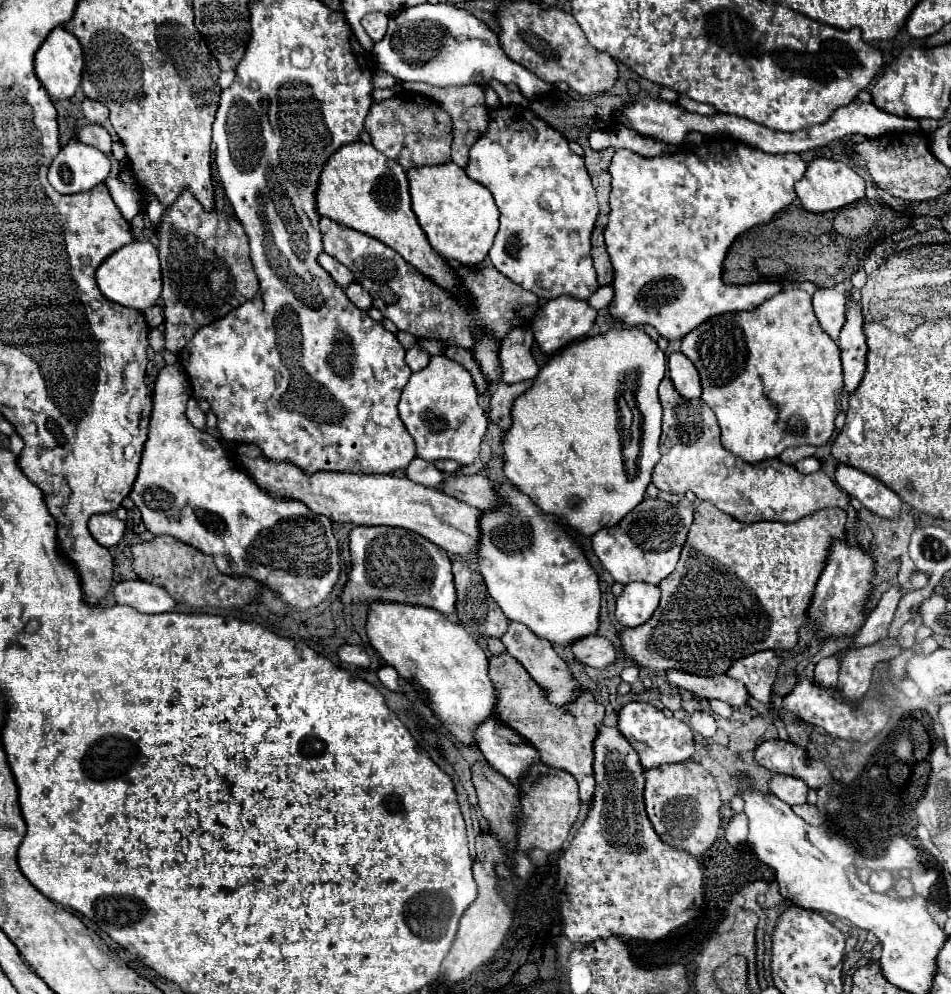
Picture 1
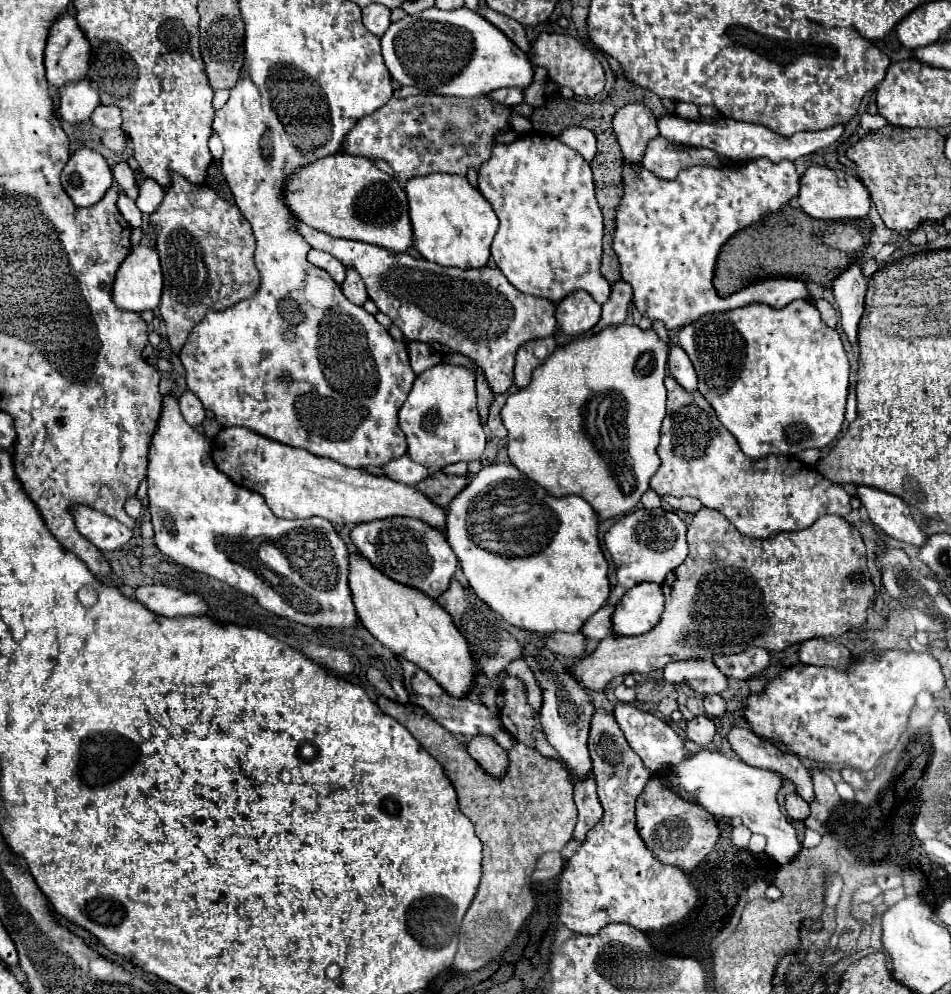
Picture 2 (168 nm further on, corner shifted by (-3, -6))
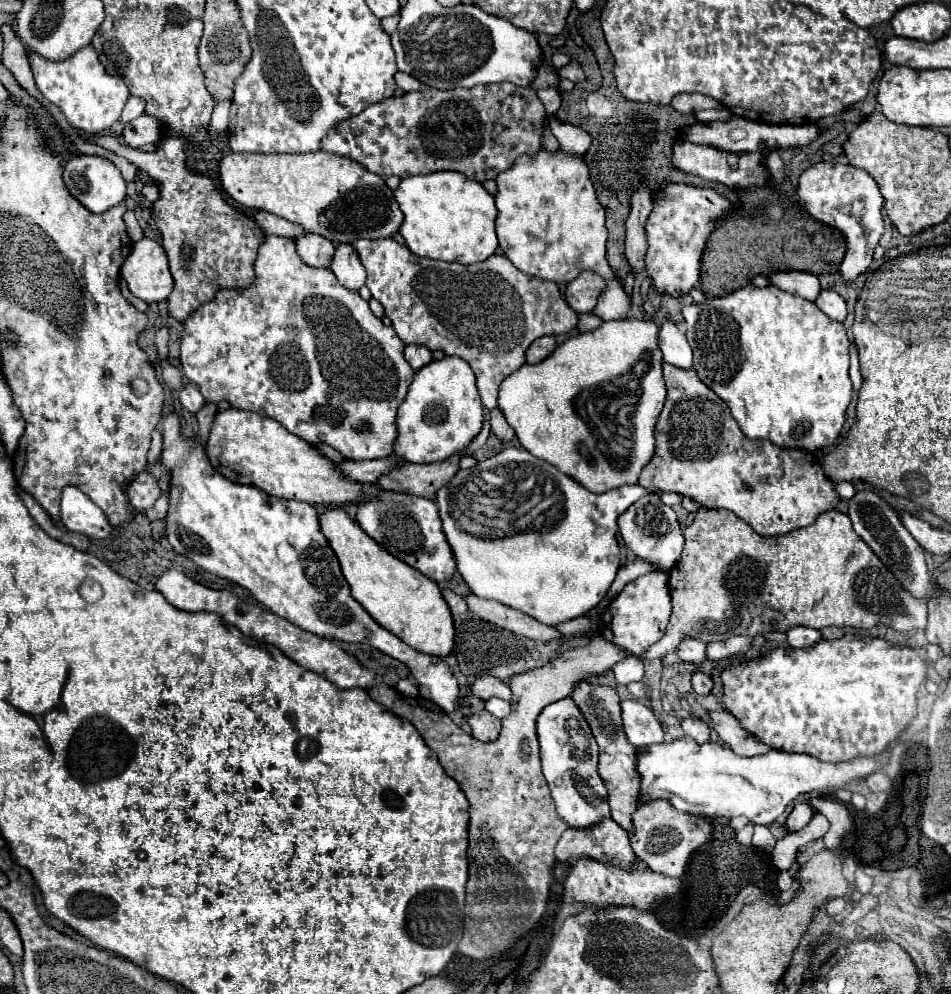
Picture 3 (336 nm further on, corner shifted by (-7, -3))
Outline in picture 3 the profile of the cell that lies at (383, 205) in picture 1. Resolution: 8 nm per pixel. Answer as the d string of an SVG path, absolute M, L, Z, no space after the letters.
M316 151L316 153L304 153L304 155L260 155L260 153L236 153L226 155L220 161L220 181L224 191L240 205L262 209L274 215L280 215L292 223L302 225L308 233L322 235L330 239L332 243L350 243L356 239L382 239L392 237L400 231L400 223L404 221L404 215L398 207L398 201L394 197L394 191L386 187L384 177L368 171L358 161L328 153L328 151Z

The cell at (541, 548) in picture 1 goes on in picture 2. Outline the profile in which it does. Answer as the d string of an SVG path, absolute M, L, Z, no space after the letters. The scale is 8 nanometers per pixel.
M490 464L484 466L478 474L470 476L468 486L456 494L456 498L452 498L452 502L446 508L446 540L450 544L450 548L454 550L464 576L470 582L470 588L474 590L474 594L486 602L496 614L500 614L508 624L516 626L516 628L524 628L524 630L534 630L534 632L580 632L582 624L594 614L598 612L610 592L610 582L608 582L608 562L600 550L600 542L598 542L598 524L600 518L596 514L596 510L580 496L568 494L568 496L548 496L548 492L542 486L536 486L536 482L532 482L530 478L524 478L520 474L520 470L516 470L516 466L510 464Z

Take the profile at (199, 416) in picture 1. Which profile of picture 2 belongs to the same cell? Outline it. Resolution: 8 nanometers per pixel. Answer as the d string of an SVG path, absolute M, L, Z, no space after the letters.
M186 390L186 392L180 396L178 404L180 404L182 416L186 418L186 422L188 422L190 426L200 426L200 424L202 424L202 420L204 420L204 406L202 406L202 402L200 402L190 390Z

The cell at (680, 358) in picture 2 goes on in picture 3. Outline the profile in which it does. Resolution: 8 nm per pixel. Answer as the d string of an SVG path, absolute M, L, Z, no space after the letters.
M672 321L662 323L658 341L660 341L660 349L664 353L666 363L686 369L686 371L692 369L692 349L690 349L684 333L676 327L676 323L672 323Z

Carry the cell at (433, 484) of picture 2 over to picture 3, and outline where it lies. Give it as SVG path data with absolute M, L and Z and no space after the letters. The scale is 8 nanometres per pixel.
M458 455L452 459L446 459L442 463L430 463L430 465L414 465L406 463L404 467L390 471L384 475L384 479L378 479L382 489L388 491L400 491L416 497L424 497L434 501L436 491L444 487L456 473L458 473Z

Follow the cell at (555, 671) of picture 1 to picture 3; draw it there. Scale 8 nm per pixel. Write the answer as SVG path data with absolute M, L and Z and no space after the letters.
M570 697L548 705L538 715L538 741L542 771L548 781L558 815L566 819L574 829L584 829L594 825L602 817L610 817L606 787L596 773L598 745L582 711Z

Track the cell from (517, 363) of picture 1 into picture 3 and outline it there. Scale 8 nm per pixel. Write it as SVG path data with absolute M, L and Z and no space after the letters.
M540 337L536 339L528 351L526 351L526 363L540 363L542 359L546 359L556 347L556 339L554 337Z

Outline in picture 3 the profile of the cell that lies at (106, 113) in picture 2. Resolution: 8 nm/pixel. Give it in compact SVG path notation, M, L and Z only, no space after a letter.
M130 97L122 109L122 115L120 115L120 121L122 123L128 123L132 119L136 119L140 113L144 113L144 99L140 97Z

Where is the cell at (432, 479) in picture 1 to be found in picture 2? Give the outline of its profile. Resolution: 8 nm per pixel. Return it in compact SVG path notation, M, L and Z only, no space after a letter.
M400 456L400 458L394 458L392 462L384 464L382 466L384 470L384 476L390 478L390 480L396 480L396 482L402 482L402 484L408 484L408 486L414 486L416 482L424 480L428 474L432 474L428 468L412 462L408 456Z

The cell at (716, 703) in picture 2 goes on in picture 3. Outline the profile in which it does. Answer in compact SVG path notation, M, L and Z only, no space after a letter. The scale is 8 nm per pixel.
M700 671L692 675L692 689L696 695L710 695L712 691L712 679Z

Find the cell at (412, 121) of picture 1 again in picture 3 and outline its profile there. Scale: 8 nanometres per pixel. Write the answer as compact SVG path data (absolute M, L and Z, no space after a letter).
M496 83L496 85L476 85L472 89L418 89L410 91L404 97L384 99L360 115L338 123L328 135L324 137L322 149L330 153L338 153L350 159L360 161L368 171L374 171L382 177L398 175L424 175L432 171L458 171L464 173L468 179L480 183L484 179L494 179L500 169L508 169L518 155L534 155L540 145L540 125L546 111L540 99L536 97L534 89L528 87L514 87L512 83Z

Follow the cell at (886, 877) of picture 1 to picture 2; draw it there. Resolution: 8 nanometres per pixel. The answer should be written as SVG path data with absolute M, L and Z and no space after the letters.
M866 884L866 886L860 886L860 888L854 892L854 896L852 896L850 904L870 902L870 900L874 900L874 898L876 898L876 896L880 896L880 894L882 894L882 890L880 890L876 884Z

